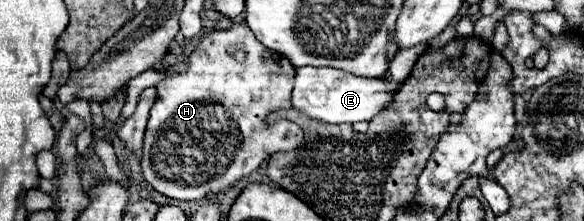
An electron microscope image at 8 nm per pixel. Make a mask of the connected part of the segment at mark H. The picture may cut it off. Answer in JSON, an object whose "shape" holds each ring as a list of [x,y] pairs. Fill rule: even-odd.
{"shape":[[[245,23],[209,31],[189,55],[189,69],[181,75],[167,77],[157,85],[157,101],[151,109],[143,141],[141,171],[145,181],[165,197],[199,201],[209,195],[225,193],[239,179],[251,175],[273,153],[301,147],[304,133],[297,130],[296,124],[280,121],[269,126],[263,123],[267,113],[291,107],[293,79],[293,65],[283,55],[257,41]]]}

